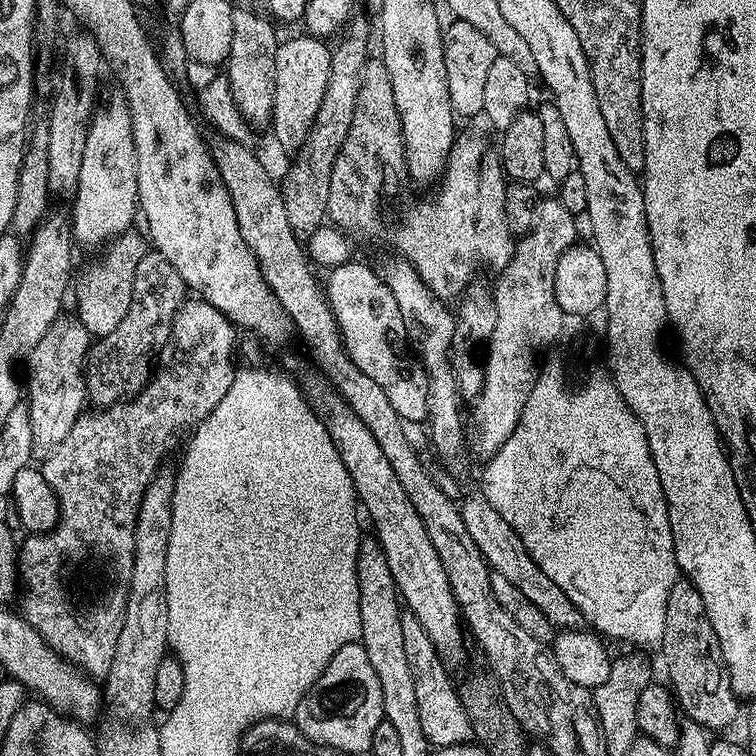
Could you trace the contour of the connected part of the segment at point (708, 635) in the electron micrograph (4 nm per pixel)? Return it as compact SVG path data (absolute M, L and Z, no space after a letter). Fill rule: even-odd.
M677 578L674 586L670 586L670 598L666 598L666 622L658 652L664 655L664 668L668 671L669 680L667 683L674 693L679 711L685 717L700 724L705 730L728 728L735 722L738 697L724 669L718 634L714 634L714 626L710 626L702 594L698 594L687 578Z

